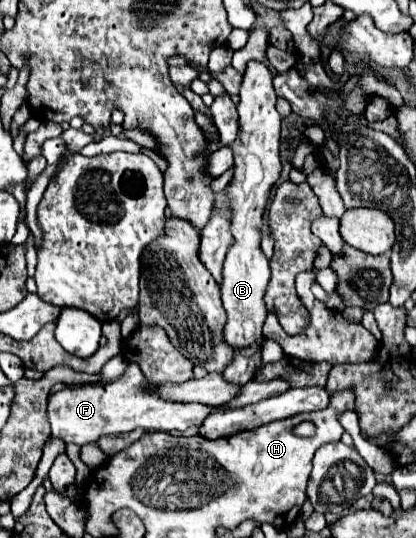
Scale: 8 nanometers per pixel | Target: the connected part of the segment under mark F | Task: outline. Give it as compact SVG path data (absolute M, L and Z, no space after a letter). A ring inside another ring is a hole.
M130 363L126 373L114 381L104 385L82 385L82 387L66 387L48 397L48 423L52 429L52 437L62 439L64 443L86 445L98 441L102 435L110 433L128 433L138 427L146 431L186 431L192 425L202 425L210 407L198 403L170 403L160 399L156 393L144 391L146 379L138 367L138 363Z

